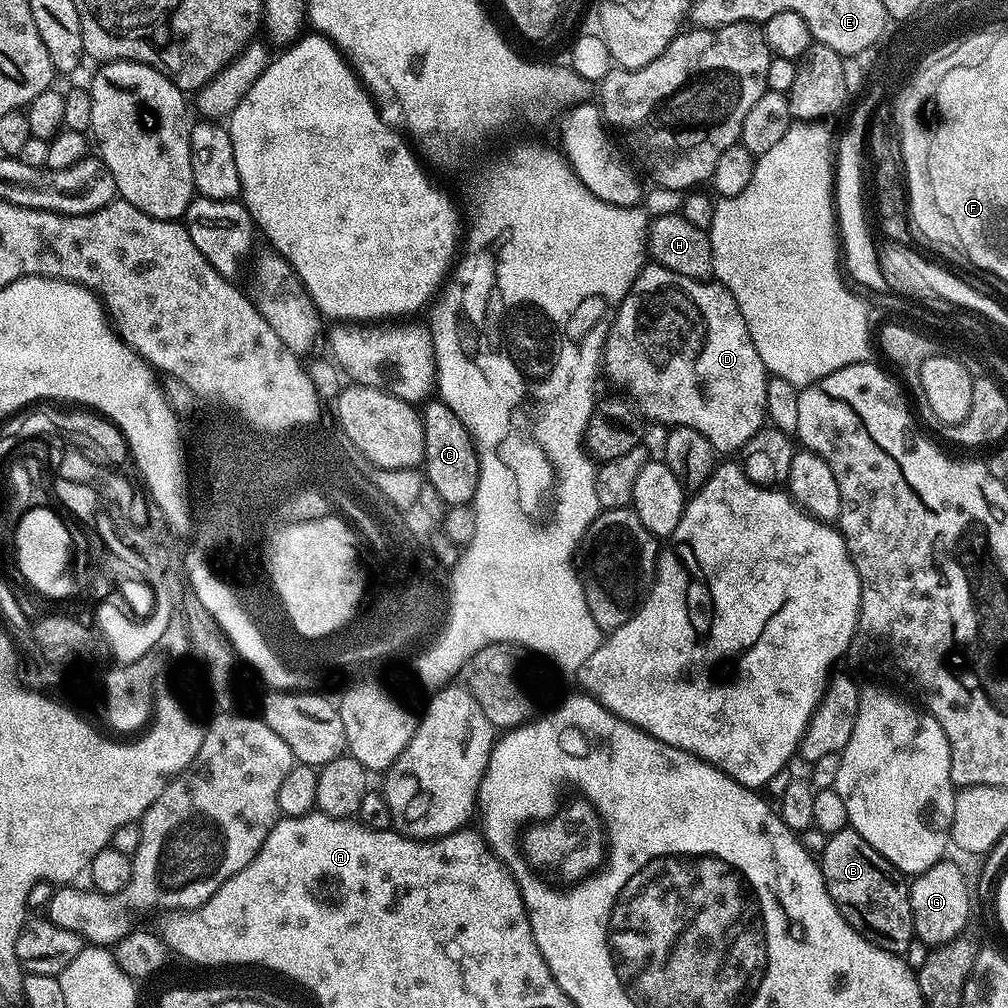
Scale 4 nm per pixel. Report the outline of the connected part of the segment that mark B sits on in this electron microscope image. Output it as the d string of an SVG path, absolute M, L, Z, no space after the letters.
M851 826L840 832L833 832L827 837L824 844L824 853L819 853L818 863L824 875L824 885L830 894L830 898L838 906L838 910L854 926L856 932L860 932L878 947L888 952L904 954L914 939L912 931L912 911L910 910L910 884L905 873L899 872L891 862L882 858L866 838L862 838Z

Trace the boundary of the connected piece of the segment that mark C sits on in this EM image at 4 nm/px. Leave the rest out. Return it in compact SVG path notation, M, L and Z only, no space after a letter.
M432 398L423 405L424 458L422 472L427 483L432 484L445 505L464 506L476 495L480 477L480 459L476 453L476 443L468 427L439 398Z

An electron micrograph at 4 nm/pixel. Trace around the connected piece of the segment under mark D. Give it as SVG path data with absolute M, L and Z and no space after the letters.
M649 263L638 274L634 286L630 286L626 298L620 303L616 320L612 324L612 329L608 331L608 338L604 343L602 368L606 376L608 372L609 378L614 383L628 384L633 392L633 394L631 393L633 397L648 396L646 416L649 421L657 420L658 423L664 424L663 426L698 430L698 434L705 436L710 442L710 446L720 454L724 454L724 452L739 453L744 445L750 442L761 428L765 427L768 420L766 386L768 385L769 373L764 367L762 358L758 358L758 350L754 350L754 342L750 338L748 327L742 318L742 310L738 310L738 302L734 302L732 295L719 282L686 278L682 274L674 274L674 270L666 270L661 264Z

